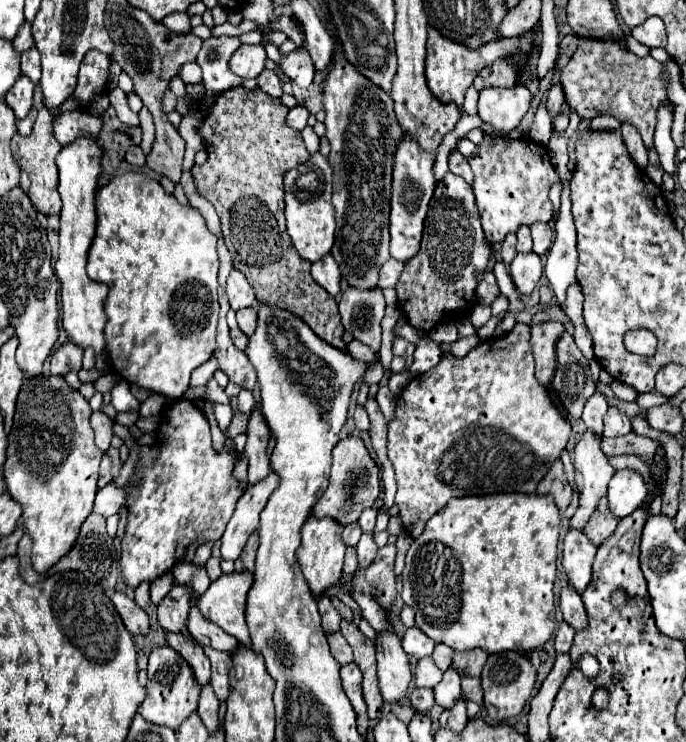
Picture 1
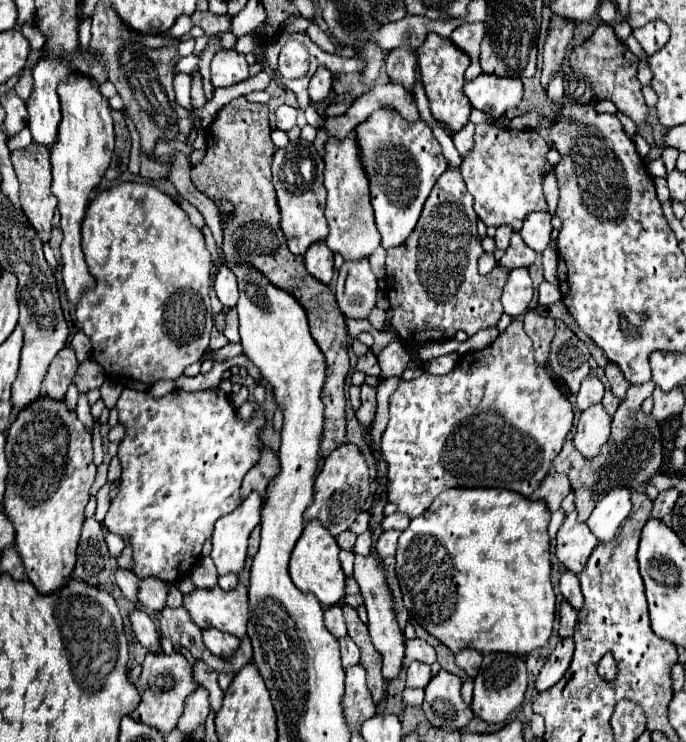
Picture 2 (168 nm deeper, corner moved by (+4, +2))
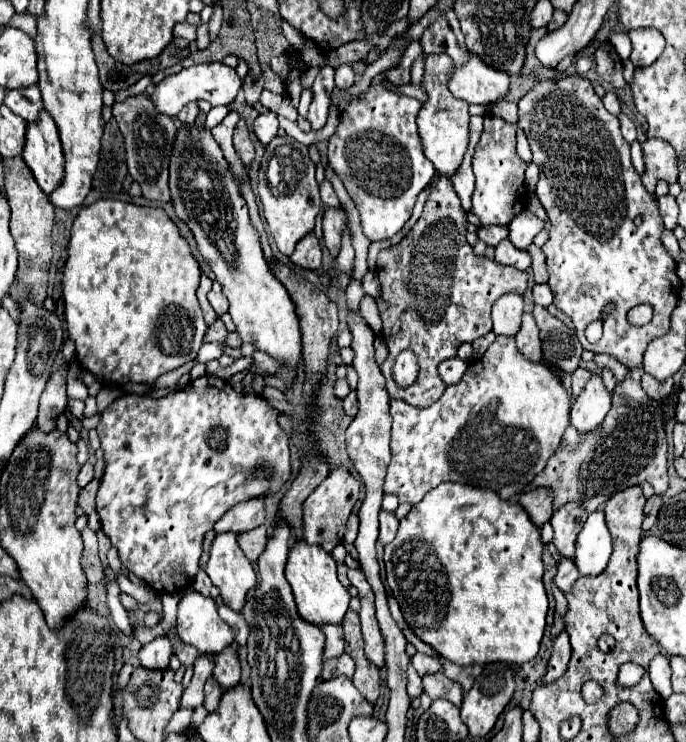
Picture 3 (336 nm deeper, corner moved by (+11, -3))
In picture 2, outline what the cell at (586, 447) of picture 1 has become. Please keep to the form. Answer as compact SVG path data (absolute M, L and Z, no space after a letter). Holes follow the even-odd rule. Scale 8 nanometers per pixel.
M592 405L582 411L580 421L576 425L574 447L586 459L594 459L600 453L600 447L610 437L610 417L602 405Z

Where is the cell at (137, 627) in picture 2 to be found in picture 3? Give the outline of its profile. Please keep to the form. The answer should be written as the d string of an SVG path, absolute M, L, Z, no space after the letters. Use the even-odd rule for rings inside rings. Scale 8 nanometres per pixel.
M159 636L151 644L147 644L147 646L143 646L139 650L139 660L141 660L143 668L149 668L149 670L167 670L171 654L173 654L173 648L171 648L169 638Z

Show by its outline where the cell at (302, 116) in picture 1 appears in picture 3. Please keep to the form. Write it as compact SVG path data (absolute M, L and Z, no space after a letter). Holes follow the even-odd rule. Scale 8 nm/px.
M263 112L253 122L253 134L257 136L257 140L263 146L269 144L277 136L277 130L279 130L279 122L277 122L277 116L273 112Z

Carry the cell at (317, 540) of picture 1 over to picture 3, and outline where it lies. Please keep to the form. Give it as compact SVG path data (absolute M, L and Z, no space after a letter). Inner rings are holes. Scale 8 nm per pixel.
M305 540L297 542L289 552L285 576L293 588L299 616L309 624L323 626L323 624L341 624L343 622L351 596L349 596L347 588L341 586L341 582L337 580L335 566L337 564L331 558L331 554L327 554L321 546L309 546Z

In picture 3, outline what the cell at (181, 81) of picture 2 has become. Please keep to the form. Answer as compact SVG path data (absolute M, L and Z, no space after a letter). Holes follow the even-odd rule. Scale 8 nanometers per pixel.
M207 62L207 64L183 68L179 74L165 76L155 86L155 92L151 94L151 102L155 104L155 110L159 114L167 114L175 118L181 112L181 108L193 100L207 100L211 106L229 106L237 98L239 88L241 88L241 80L233 68L225 66L223 62Z

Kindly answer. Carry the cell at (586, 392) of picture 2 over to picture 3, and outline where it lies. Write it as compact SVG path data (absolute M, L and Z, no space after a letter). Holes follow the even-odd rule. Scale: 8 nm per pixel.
M577 368L577 370L573 372L573 386L571 386L573 398L577 398L577 394L585 388L585 382L587 382L589 376L591 376L591 372L589 372L587 368Z

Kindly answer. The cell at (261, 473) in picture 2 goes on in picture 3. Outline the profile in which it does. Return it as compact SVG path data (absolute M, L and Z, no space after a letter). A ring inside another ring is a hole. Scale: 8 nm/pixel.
M249 500L233 506L217 524L215 524L215 534L221 532L247 532L265 522L265 502L263 500Z

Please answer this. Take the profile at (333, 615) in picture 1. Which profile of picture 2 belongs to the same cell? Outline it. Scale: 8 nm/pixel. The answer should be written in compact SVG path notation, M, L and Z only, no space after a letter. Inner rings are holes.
M332 605L332 607L324 607L324 623L328 627L328 631L334 637L344 637L346 635L346 625L342 619L342 609L340 605Z

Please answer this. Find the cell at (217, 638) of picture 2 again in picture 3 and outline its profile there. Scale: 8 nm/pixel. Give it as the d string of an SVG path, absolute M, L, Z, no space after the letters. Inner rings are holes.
M227 646L221 654L217 654L217 666L213 670L213 678L225 688L233 688L237 686L237 682L241 680L241 664L237 660L237 654L231 646Z

